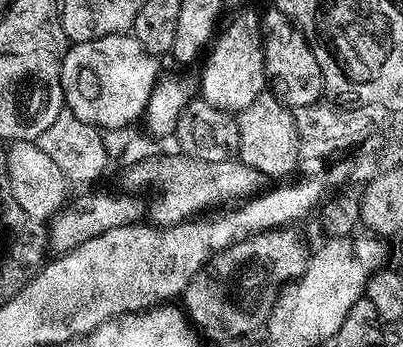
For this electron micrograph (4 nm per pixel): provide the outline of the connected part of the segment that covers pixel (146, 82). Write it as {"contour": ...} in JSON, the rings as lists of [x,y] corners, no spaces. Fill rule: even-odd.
{"contour":[[[131,34],[107,35],[94,41],[72,43],[64,54],[62,85],[67,110],[95,127],[127,127],[143,116],[158,72],[157,60]]]}

